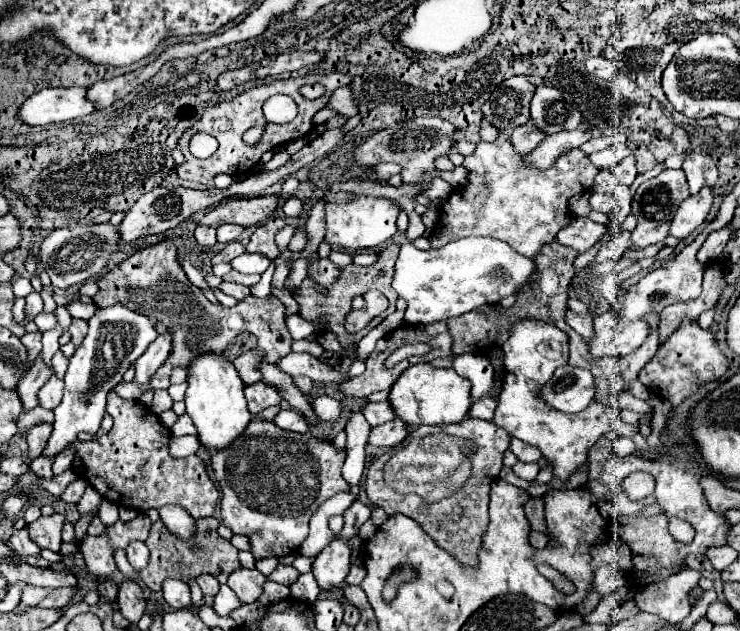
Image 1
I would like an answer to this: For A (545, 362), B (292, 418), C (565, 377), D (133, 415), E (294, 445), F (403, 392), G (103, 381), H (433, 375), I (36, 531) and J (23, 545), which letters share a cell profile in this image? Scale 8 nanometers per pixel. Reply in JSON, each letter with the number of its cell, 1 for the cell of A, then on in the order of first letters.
{"A":1,"B":2,"C":3,"D":4,"E":5,"F":6,"G":7,"H":6,"I":8,"J":9}

